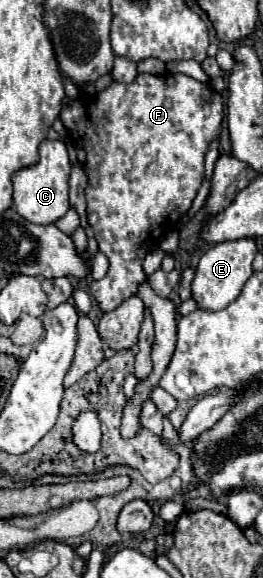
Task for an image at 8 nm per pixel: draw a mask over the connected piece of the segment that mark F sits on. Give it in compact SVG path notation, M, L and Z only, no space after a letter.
M139 74L131 84L111 82L111 86L99 92L91 102L63 100L61 120L71 136L75 136L77 146L87 152L87 220L95 228L99 250L109 258L109 272L91 284L91 296L103 312L111 312L137 294L137 288L147 282L147 274L143 272L147 252L189 212L205 178L205 152L221 134L223 98L209 84L197 82L187 74Z

